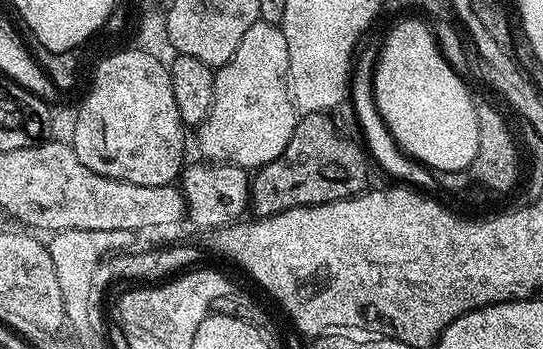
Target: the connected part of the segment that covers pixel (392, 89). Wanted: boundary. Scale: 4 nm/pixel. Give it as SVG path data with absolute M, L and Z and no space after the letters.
M402 20L387 34L378 69L372 72L374 101L391 134L398 141L398 147L433 171L466 172L476 158L479 145L476 100L470 97L465 82L458 76L461 75L442 57L442 49L432 28L418 20Z

